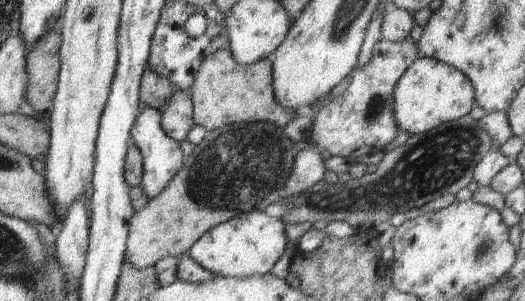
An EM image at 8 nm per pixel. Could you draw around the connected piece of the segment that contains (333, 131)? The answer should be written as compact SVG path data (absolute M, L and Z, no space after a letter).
M410 37L397 42L380 39L373 46L370 61L359 71L352 73L353 80L342 95L326 103L320 111L316 106L324 102L328 95L311 104L316 117L306 139L320 149L326 149L332 156L340 155L351 160L362 155L374 155L378 151L385 151L385 145L390 141L397 144L404 136L394 121L394 88L418 58L417 44Z

